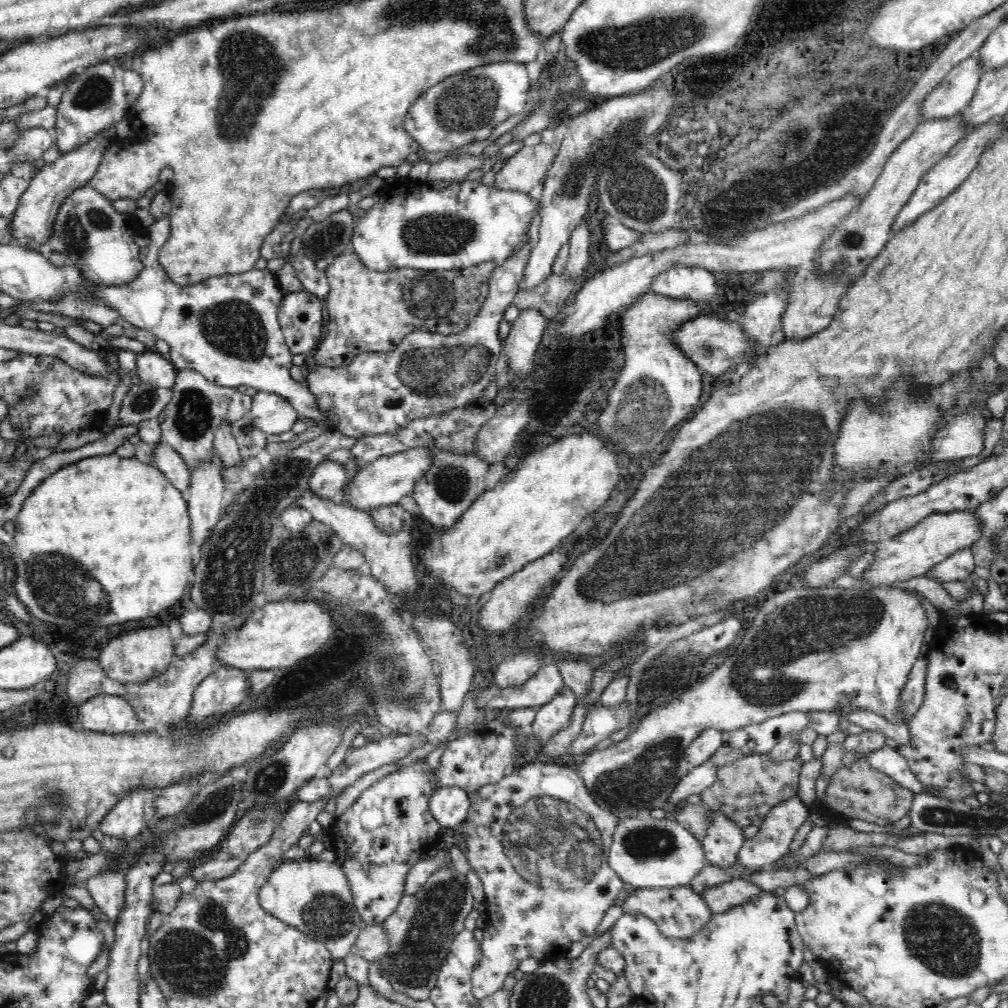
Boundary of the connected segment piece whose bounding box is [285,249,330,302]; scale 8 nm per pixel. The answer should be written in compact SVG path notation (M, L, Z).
M301 249L295 257L289 255L285 260L296 269L296 275L304 285L304 290L315 294L324 302L330 290L325 271L320 271L316 267L316 262L306 258Z

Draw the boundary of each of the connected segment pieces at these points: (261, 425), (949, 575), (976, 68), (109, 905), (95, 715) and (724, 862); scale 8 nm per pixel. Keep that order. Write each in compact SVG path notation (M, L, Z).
M258 391L252 397L249 416L254 425L266 435L281 435L289 432L294 422L300 418L286 398L265 391Z
M962 547L946 558L946 560L939 562L931 570L928 570L926 576L930 579L936 576L939 581L944 582L964 581L973 573L974 567L972 550L970 547Z
M979 51L954 65L942 82L920 104L920 121L950 118L962 113L970 105L982 73Z
M112 867L107 872L101 872L87 881L87 889L95 901L96 907L116 927L119 915L125 908L127 872L114 871Z
M97 694L79 706L80 722L87 731L106 734L135 733L138 715L125 698L112 694Z
M709 809L710 824L707 828L706 836L701 841L701 845L708 862L721 868L732 868L736 866L739 850L742 848L746 838L744 831L738 823L732 821L730 817L720 811Z

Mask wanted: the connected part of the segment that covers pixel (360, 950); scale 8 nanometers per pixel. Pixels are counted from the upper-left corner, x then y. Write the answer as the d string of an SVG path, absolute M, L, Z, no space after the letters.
M368 925L359 933L349 953L373 963L388 954L388 935L380 925Z

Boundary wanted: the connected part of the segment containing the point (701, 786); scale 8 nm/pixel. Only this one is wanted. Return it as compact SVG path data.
M706 761L700 766L687 768L688 774L680 778L674 792L668 798L668 802L672 802L677 806L684 803L688 796L692 796L692 794L700 795L706 788L710 788L716 782L718 767L714 763L710 763L710 761Z

